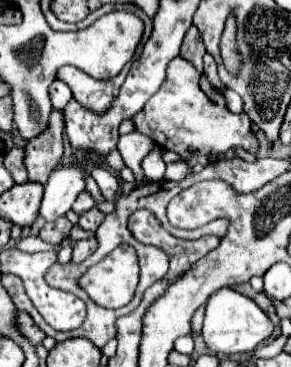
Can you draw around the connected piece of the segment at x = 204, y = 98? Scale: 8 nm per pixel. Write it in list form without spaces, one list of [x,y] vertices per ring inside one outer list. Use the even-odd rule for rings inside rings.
[[[185,59],[169,63],[165,83],[147,101],[145,109],[133,117],[133,125],[135,131],[145,133],[161,148],[179,154],[184,160],[193,154],[218,156],[233,147],[243,147],[249,153],[255,153],[259,147],[251,131],[251,119],[245,113],[231,113],[223,93],[213,91],[205,75]]]

